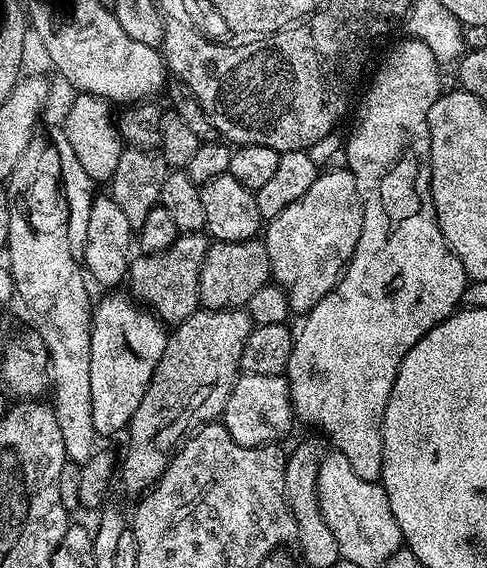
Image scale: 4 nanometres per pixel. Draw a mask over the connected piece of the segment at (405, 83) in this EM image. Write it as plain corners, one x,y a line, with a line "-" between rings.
412,38
402,39
402,44
397,44
385,56
385,61
377,68
377,73
373,76
373,81
369,84
369,89
365,92
365,97
361,100
361,105
357,108
357,121
353,124
353,133
349,136
349,141
343,147
345,164
350,174
355,178
357,189
361,195
361,207
363,208
363,230
359,234
359,242
353,251
353,257
348,262
344,272
341,273
341,280
328,294
320,300
315,307
304,313
301,329
296,329
293,338
293,349
291,350
291,362
287,369
287,379
289,381
289,401
293,403
293,415
298,421
305,424
318,424
323,431
329,435
328,443
336,451
351,462
355,474
364,480
380,481
383,470
383,434
381,433
381,423
387,410
387,398
391,398
391,386
395,386
395,378
407,350
419,342
419,338
426,336
437,324
442,324
448,316
458,311
461,304
461,296
465,293
467,277
463,270
463,262
447,246
447,238
443,238
443,230
439,230
437,225
437,215
433,205
433,195
429,189
429,179
431,178
431,166
429,165
429,151
431,150
431,138
429,137
429,111
438,96
441,95
441,73
442,69
437,63
435,54
423,46
423,42

